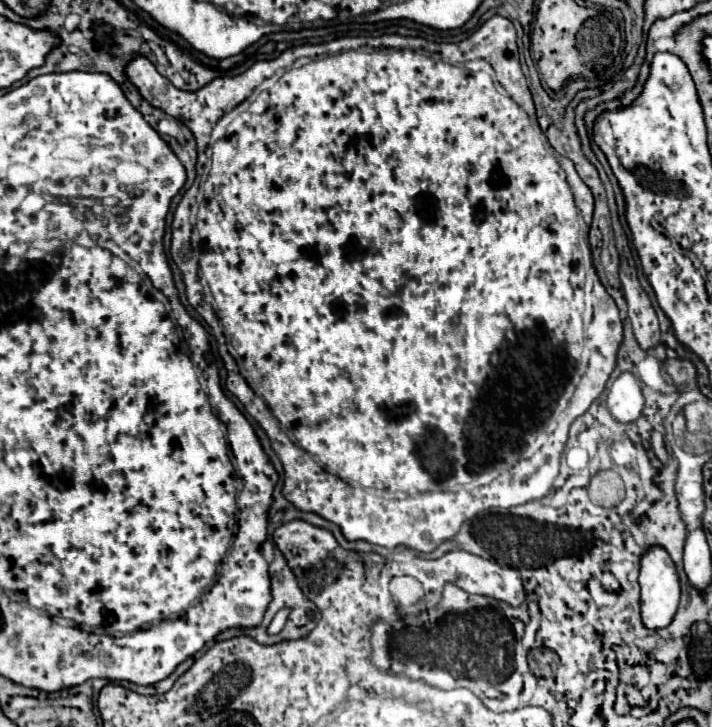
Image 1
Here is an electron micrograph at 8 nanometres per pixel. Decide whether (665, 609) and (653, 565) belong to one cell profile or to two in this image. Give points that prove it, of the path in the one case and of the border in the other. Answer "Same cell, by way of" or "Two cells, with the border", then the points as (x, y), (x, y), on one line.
Same cell, by way of (658, 588)

